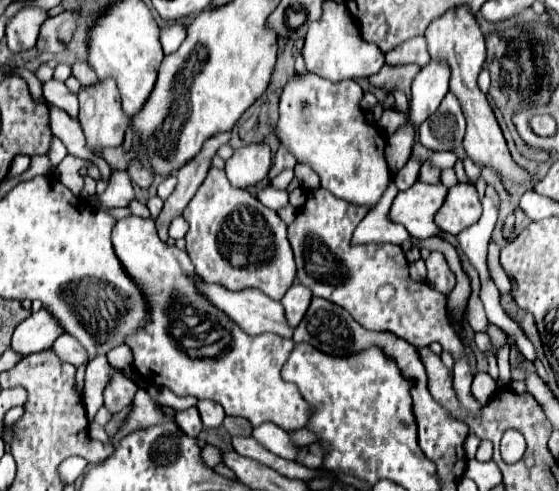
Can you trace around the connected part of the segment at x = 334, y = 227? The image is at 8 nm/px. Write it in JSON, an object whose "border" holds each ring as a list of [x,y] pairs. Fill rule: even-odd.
{"border":[[[321,187],[307,193],[307,203],[303,209],[299,209],[297,219],[289,225],[289,243],[295,253],[299,283],[309,287],[313,295],[347,309],[351,317],[365,329],[393,331],[395,335],[411,341],[415,347],[427,347],[429,343],[437,341],[453,355],[455,361],[467,357],[471,371],[477,373],[473,349],[459,339],[447,319],[447,295],[409,277],[407,259],[401,247],[393,243],[351,243],[353,231],[367,211],[369,209],[337,199]],[[387,283],[397,285],[397,305],[377,297],[377,289]]]}

